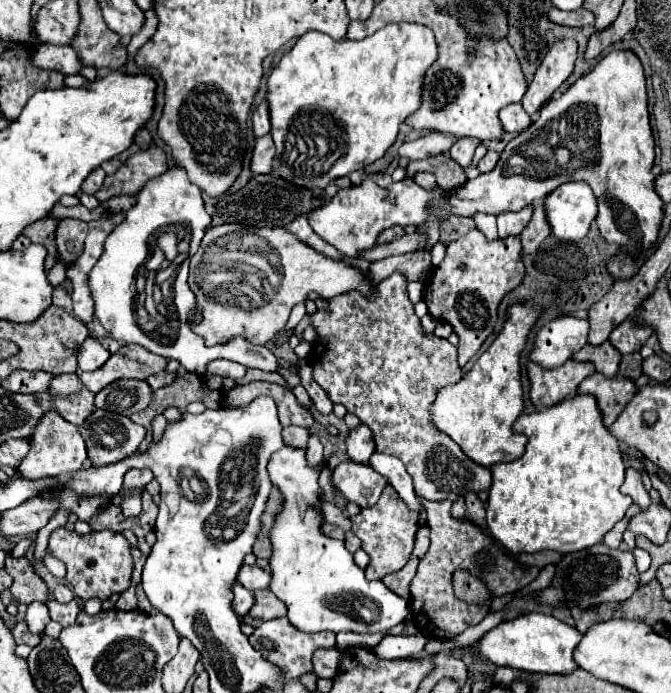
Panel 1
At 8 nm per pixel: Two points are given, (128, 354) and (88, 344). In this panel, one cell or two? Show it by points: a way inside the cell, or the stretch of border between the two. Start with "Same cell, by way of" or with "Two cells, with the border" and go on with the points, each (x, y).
Two cells, with the border (83, 372), (91, 372), (103, 368), (103, 365), (106, 365), (106, 362), (112, 355)

